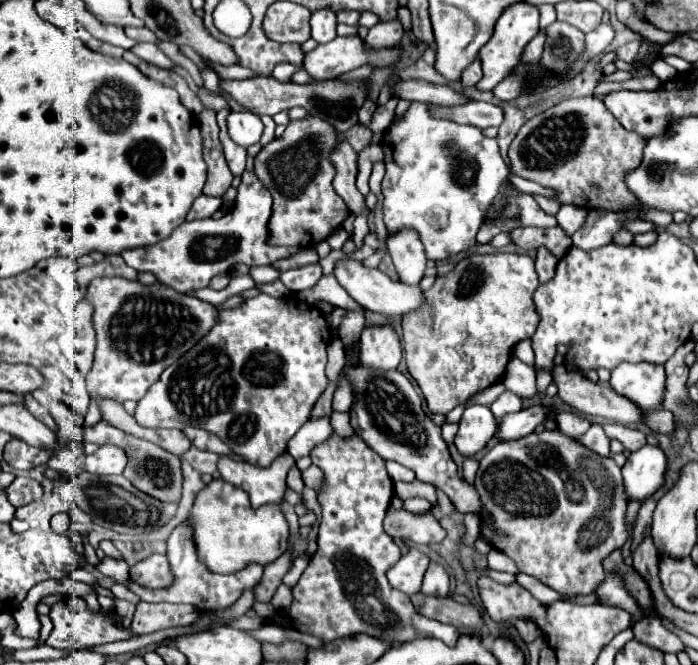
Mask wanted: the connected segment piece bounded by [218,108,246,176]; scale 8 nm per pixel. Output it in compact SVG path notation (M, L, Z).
M224 108L218 112L218 126L220 126L220 142L224 148L224 156L226 162L230 166L230 170L234 172L234 176L240 176L246 168L246 150L240 148L238 144L232 142L232 138L228 136L228 128L226 128L226 118L230 114L230 108Z

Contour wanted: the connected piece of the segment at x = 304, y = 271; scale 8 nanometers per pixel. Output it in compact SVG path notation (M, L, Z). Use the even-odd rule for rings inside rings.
M308 264L304 268L296 268L296 270L288 270L280 274L280 282L290 290L290 292L300 292L306 288L312 288L322 276L322 268L320 264Z

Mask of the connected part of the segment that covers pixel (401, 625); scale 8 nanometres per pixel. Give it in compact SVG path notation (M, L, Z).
M332 434L326 442L318 444L310 452L310 458L312 458L312 464L316 464L324 474L322 486L316 488L316 498L322 506L322 522L318 532L318 550L312 554L310 566L302 572L296 588L292 590L294 602L288 612L290 618L294 620L292 626L298 632L320 638L322 642L348 638L354 634L368 634L368 636L390 640L394 646L416 638L426 638L426 636L438 638L444 644L454 646L460 632L452 624L442 624L442 622L424 618L414 610L410 598L404 592L394 590L386 580L388 568L396 564L402 554L398 544L382 528L382 520L394 496L392 478L386 472L384 460L376 452L372 452L372 448L368 448L358 436L344 440L338 434Z

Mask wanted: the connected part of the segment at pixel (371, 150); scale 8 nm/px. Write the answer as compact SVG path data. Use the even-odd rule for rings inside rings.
M378 144L366 146L362 152L358 152L358 176L356 176L356 188L360 194L368 194L368 178L372 172L372 164L382 160L382 148Z

